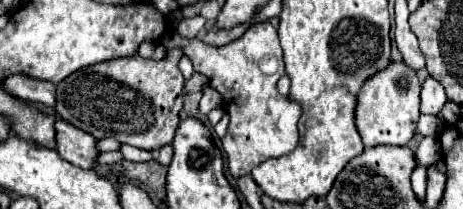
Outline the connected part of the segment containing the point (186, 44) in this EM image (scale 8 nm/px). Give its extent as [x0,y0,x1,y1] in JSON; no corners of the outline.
[163,20,301,178]

